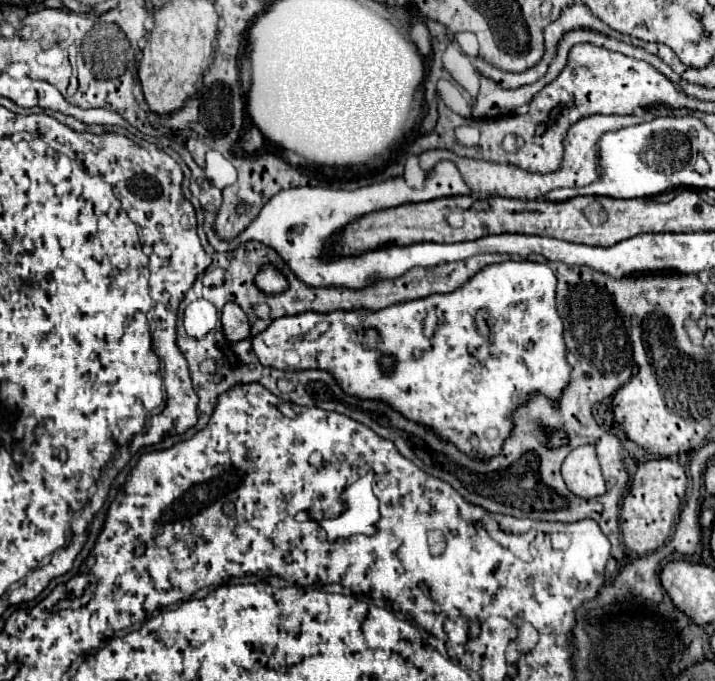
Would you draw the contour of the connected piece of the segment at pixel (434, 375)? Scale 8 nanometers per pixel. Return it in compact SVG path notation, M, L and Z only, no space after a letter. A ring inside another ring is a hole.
M503 261L503 263L497 263L497 265L489 265L487 269L483 269L481 273L477 273L469 283L465 283L461 289L457 289L453 293L447 293L447 295L429 295L425 299L415 299L415 301L391 305L391 307L387 307L383 311L363 311L361 309L361 311L335 311L335 313L325 313L325 315L321 315L321 313L303 313L303 315L293 315L293 317L279 317L263 333L255 335L251 339L251 345L253 345L255 355L259 357L259 361L265 367L275 367L275 369L281 369L281 371L289 371L289 365L285 363L285 353L287 351L297 351L299 353L299 359L301 359L301 365L297 369L321 369L321 371L327 371L327 373L331 373L335 377L335 381L341 385L341 389L347 395L353 395L357 399L383 401L389 407L393 407L397 413L401 413L405 419L409 419L409 421L413 421L417 425L423 425L427 429L433 429L441 439L453 443L467 457L477 459L477 461L483 461L483 459L497 457L501 453L505 439L511 437L511 433L513 433L513 413L517 411L517 407L521 407L525 401L529 401L535 393L541 393L547 399L551 399L553 403L557 403L561 399L565 387L571 383L571 371L573 369L567 363L567 347L565 347L565 339L563 339L563 321L561 321L561 317L557 313L555 291L557 291L557 277L549 269L549 265L533 263L533 261ZM431 307L437 313L437 331L435 331L433 337L427 339L423 335L423 321L425 321L427 311ZM483 307L489 307L489 327L491 327L491 359L487 359L487 361L479 361L475 357L475 351L483 343L481 335L475 331L475 319L477 319L477 311L483 309ZM321 323L327 323L329 327L325 327L321 333L317 333L317 325L321 325ZM385 355L389 355L389 357L395 359L395 365L393 365L393 369L389 373L383 371L383 365L381 365L381 357L385 357Z

